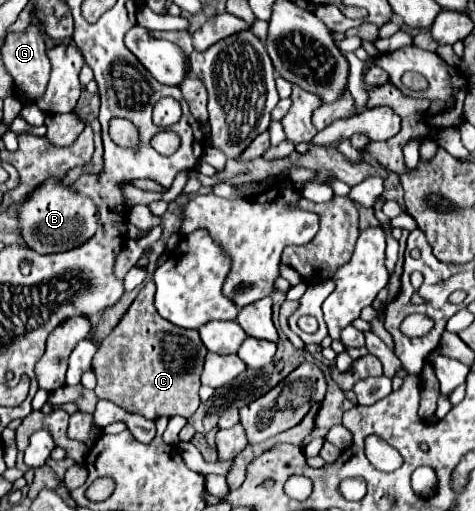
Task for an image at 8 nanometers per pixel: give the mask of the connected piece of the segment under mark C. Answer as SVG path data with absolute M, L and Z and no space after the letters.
M148 279L126 315L100 343L100 349L92 359L92 371L98 377L96 395L116 403L128 413L144 415L148 419L162 415L190 417L200 405L198 389L206 347L198 331L182 329L160 317L154 307L154 293L156 283Z

